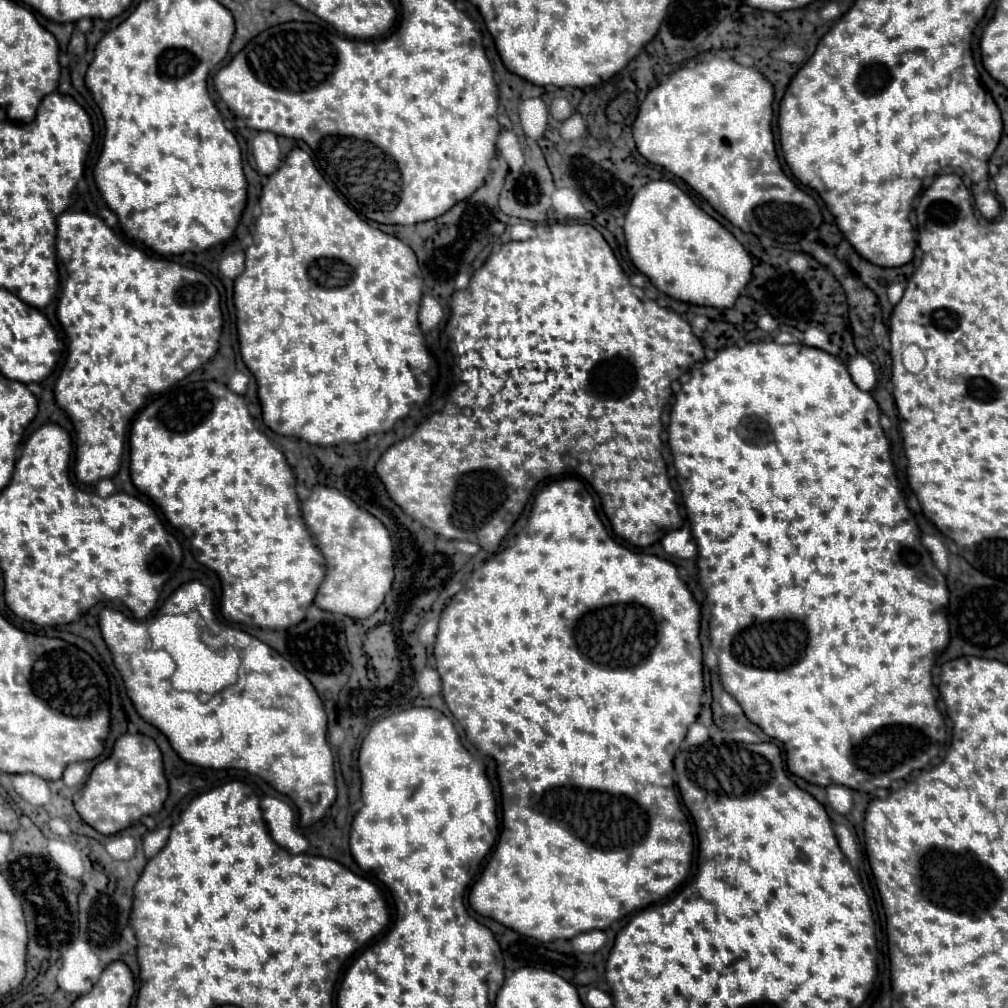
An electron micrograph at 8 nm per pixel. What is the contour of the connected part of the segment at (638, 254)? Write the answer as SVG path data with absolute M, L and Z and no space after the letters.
M649 181L635 193L625 213L623 233L631 263L677 301L729 309L751 279L753 263L743 245L671 181Z

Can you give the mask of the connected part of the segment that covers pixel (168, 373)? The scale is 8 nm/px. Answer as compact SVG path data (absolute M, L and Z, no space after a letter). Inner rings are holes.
M77 211L57 217L57 269L61 279L57 319L67 339L67 359L53 393L77 433L75 477L85 485L97 485L119 471L125 435L147 399L185 379L215 355L223 325L219 291L207 275L149 255L117 237L103 219Z

